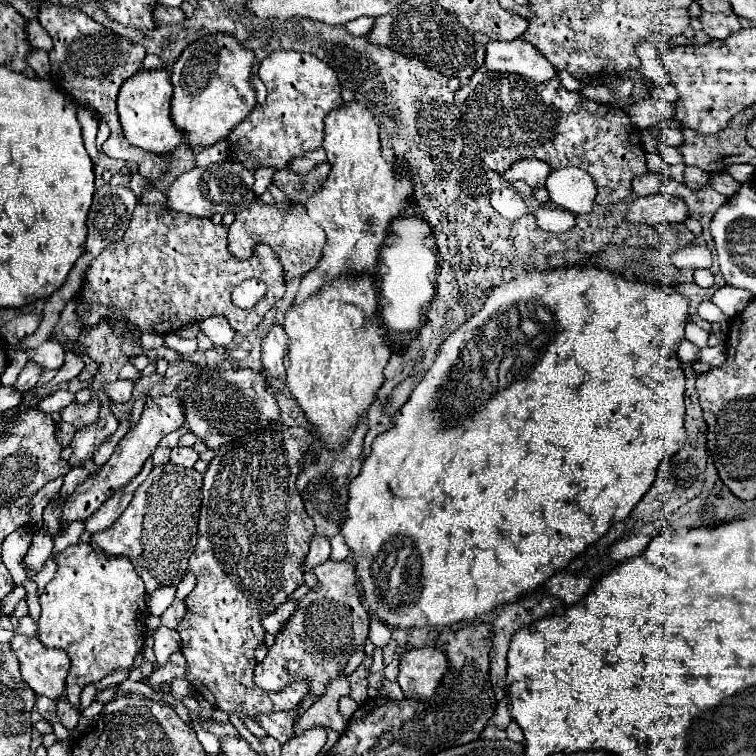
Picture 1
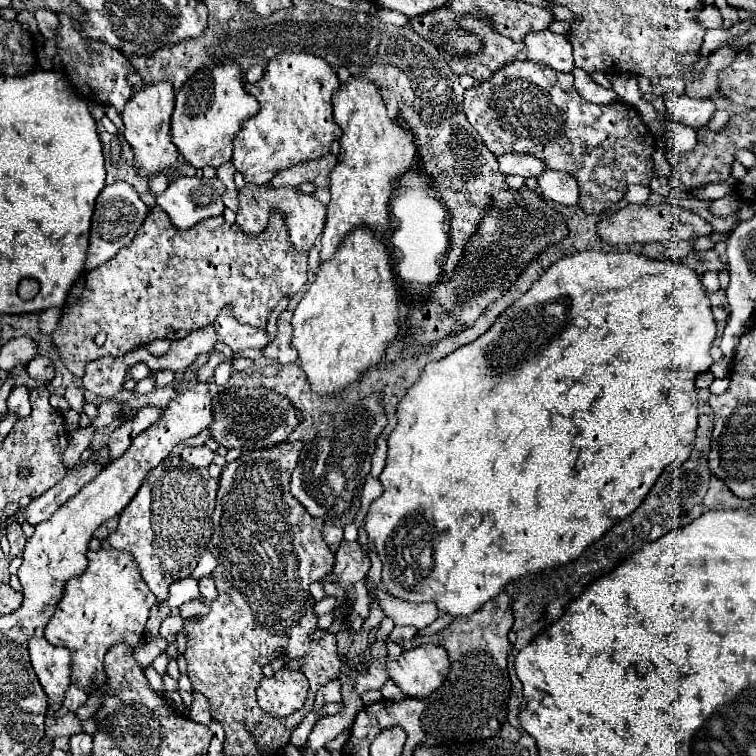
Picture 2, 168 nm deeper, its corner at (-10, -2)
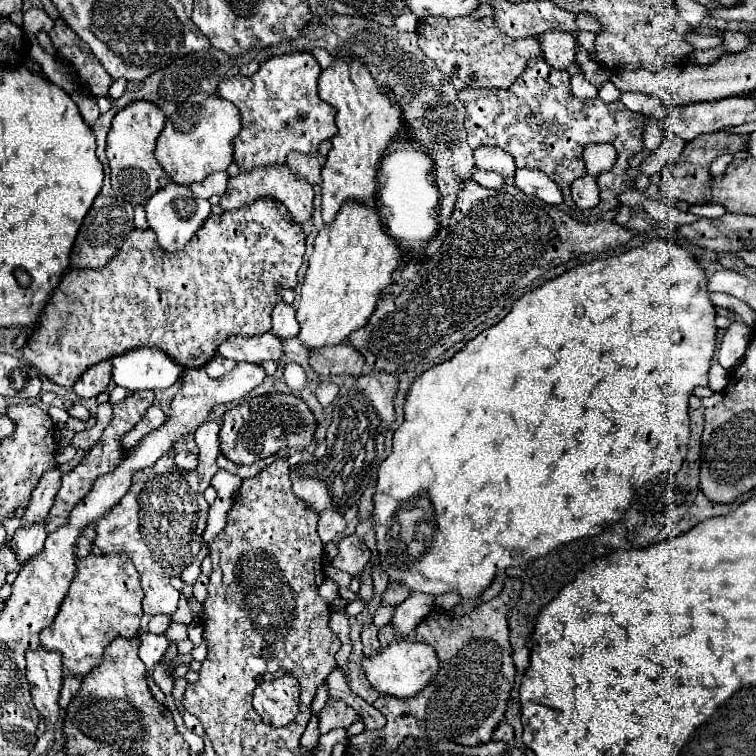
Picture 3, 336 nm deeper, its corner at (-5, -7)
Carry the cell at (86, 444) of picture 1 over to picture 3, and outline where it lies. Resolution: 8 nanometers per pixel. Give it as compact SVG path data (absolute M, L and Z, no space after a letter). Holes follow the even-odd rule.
M45 521L41 523L33 523L29 527L19 527L10 544L14 551L17 551L17 557L21 563L27 563L27 559L31 559L33 555L37 555L45 543L47 531L45 531Z

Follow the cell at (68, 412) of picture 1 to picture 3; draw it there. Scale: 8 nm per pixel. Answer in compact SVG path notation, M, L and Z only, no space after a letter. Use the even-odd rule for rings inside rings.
M55 465L53 469L45 471L39 485L35 487L31 495L31 505L25 509L25 515L21 517L21 525L37 523L49 515L49 509L53 505L53 499L61 487L61 465Z

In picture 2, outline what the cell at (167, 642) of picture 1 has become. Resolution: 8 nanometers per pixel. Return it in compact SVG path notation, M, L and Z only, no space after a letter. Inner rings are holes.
M168 616L168 618L162 622L162 626L160 626L160 634L162 634L168 642L174 642L174 640L176 640L176 634L182 630L184 622L186 622L186 618L182 618L182 616Z

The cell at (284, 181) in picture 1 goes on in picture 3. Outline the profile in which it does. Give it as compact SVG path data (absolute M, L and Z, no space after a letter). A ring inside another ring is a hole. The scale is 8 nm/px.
M297 151L287 155L287 167L303 177L309 185L321 185L321 169L325 165L325 157L323 155L301 155Z

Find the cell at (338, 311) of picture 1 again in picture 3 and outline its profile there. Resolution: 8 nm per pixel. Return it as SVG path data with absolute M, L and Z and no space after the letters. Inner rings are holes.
M345 203L337 219L325 225L315 239L315 251L309 259L297 305L301 343L307 349L339 345L353 331L365 327L377 309L381 293L393 283L391 275L399 265L399 257L399 247L383 231L377 211L361 203Z

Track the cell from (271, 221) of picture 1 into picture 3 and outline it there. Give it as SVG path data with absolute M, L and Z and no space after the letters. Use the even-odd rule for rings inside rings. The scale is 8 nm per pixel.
M271 167L265 171L239 173L237 177L229 179L227 191L221 197L219 205L223 207L223 211L237 211L243 205L253 205L257 199L263 199L263 197L271 197L271 199L283 203L289 209L291 217L301 225L307 223L313 215L313 187L309 183L305 183L303 179L297 179L287 167Z

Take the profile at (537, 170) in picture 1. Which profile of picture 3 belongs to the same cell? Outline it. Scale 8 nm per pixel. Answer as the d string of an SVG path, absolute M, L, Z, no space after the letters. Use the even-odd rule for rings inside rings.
M479 147L475 149L475 165L483 171L497 171L503 177L513 177L517 167L513 157L499 147Z

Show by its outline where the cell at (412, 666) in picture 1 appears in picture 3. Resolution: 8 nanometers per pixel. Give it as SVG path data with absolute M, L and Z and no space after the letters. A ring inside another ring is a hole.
M395 641L389 647L381 649L375 657L365 657L363 659L363 669L367 681L383 695L391 697L415 697L423 687L437 675L437 653L431 645L425 643L415 643L415 641Z

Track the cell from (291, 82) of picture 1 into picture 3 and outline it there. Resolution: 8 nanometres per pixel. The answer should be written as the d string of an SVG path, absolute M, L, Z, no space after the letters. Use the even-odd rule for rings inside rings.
M287 53L267 59L253 77L233 75L219 83L217 95L241 111L243 127L233 139L233 161L243 173L283 165L291 151L313 155L325 139L337 135L335 109L317 95L319 75L321 67L311 53Z

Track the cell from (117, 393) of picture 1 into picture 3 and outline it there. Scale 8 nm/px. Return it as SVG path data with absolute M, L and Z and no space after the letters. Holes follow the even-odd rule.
M105 361L105 363L97 363L93 367L89 367L81 379L73 385L73 391L83 397L83 399L91 399L91 397L97 397L99 393L103 393L111 381L111 369L113 369L113 363L111 361Z

